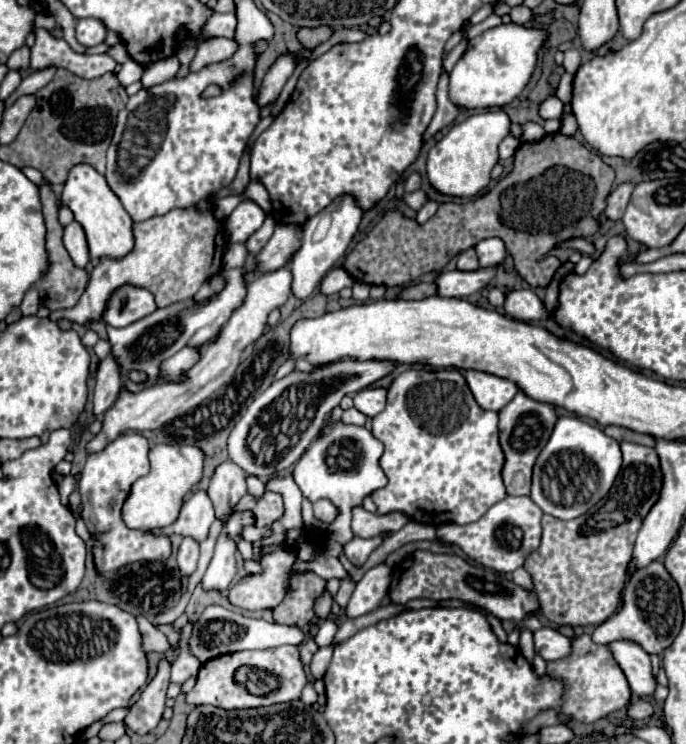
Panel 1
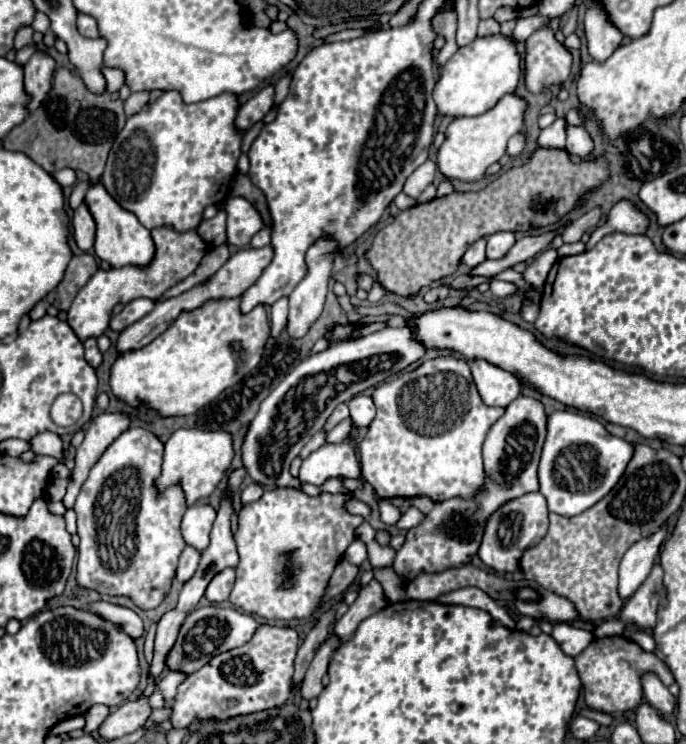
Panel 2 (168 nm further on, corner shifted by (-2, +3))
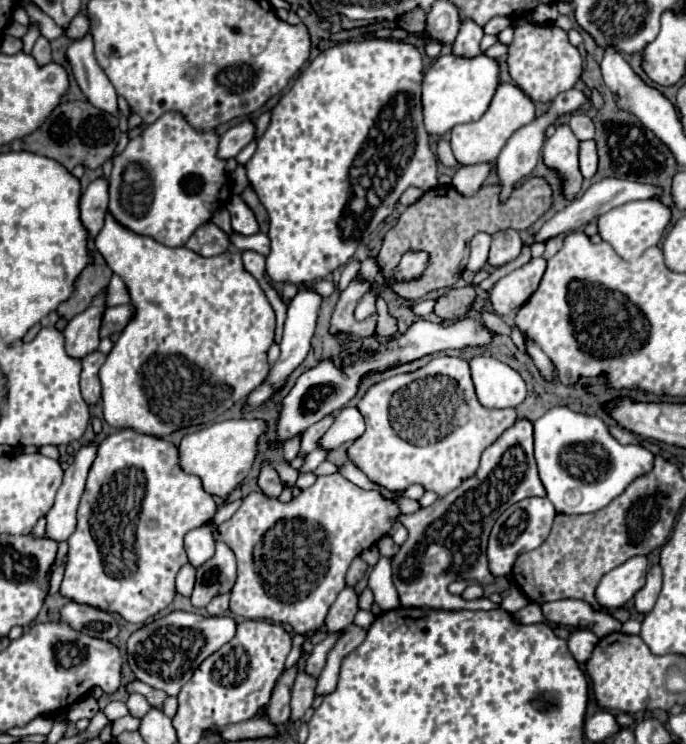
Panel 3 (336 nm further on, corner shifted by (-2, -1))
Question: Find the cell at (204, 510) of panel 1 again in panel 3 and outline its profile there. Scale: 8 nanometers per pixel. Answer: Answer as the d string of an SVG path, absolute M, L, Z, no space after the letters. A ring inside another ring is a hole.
M207 522L199 528L193 528L185 534L185 550L189 556L189 562L199 568L205 560L209 560L215 552L215 538L213 538L213 526Z

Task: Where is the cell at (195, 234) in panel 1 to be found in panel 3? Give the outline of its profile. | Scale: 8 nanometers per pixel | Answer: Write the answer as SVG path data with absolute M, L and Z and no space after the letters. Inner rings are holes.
M99 292L91 306L83 310L81 314L73 316L69 324L65 326L65 348L67 354L73 358L83 358L89 352L95 352L99 346L99 328L103 322L103 312L107 308L105 304L107 292Z

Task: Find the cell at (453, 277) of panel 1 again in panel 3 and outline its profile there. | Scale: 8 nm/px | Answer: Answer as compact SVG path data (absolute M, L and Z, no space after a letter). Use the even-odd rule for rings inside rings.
M605 178L601 182L595 182L593 186L589 186L579 198L575 198L565 210L557 212L549 222L543 224L543 228L535 234L533 238L533 244L545 244L547 240L559 236L559 234L565 234L565 232L573 232L573 230L579 230L583 224L589 224L591 220L599 218L601 214L613 210L615 206L621 206L625 202L631 202L631 200L645 200L645 198L653 198L655 194L659 194L659 190L655 186L649 186L649 184L639 184L639 182L629 182L629 180L617 180L617 178Z

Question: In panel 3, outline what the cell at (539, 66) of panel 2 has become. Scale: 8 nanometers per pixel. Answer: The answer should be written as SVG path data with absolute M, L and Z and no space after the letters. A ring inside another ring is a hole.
M531 24L515 28L515 38L509 44L509 74L517 82L517 86L535 102L551 102L557 94L571 90L581 78L581 56L575 46L567 40L567 32L563 32L555 24Z

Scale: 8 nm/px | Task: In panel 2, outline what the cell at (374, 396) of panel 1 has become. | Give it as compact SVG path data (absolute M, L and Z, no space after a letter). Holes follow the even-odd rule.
M357 394L355 398L351 398L347 402L347 406L349 406L349 416L353 422L353 428L365 428L375 418L375 404L365 394Z

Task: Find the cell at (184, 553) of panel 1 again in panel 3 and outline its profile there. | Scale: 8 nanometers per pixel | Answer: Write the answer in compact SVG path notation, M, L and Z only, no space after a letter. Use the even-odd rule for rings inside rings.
M187 562L177 574L177 592L183 596L191 596L193 584L195 584L195 568Z

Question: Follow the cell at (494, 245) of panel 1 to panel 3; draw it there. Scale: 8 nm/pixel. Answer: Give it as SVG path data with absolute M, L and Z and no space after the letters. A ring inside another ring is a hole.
M503 230L493 234L491 250L489 250L489 264L493 268L499 268L511 260L515 260L521 254L523 242L517 234L517 230Z

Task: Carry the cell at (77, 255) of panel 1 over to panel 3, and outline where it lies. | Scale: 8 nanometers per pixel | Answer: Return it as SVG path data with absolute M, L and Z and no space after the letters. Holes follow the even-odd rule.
M97 178L95 182L89 184L89 188L83 192L81 196L81 222L87 230L87 234L91 238L95 238L99 234L99 230L103 228L103 218L107 212L107 180Z

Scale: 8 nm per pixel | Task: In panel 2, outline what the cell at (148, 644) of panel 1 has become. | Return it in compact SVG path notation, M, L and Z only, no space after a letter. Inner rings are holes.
M93 602L89 606L89 612L117 624L117 628L121 628L125 634L129 634L131 638L139 638L143 634L143 622L141 618L129 610L129 608L123 608L123 606L115 606L115 604L109 604L109 602Z

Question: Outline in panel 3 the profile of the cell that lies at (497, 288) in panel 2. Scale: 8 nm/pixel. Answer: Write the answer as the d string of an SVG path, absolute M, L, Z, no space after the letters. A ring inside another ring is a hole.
M531 258L527 264L503 276L491 288L491 308L497 314L509 314L521 308L539 286L547 268L545 258Z

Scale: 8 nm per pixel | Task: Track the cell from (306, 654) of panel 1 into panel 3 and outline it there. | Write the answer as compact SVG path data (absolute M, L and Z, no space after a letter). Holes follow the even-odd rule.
M293 664L289 670L285 670L285 674L281 676L281 680L277 682L277 688L273 690L271 702L269 702L269 712L267 718L273 724L285 724L291 716L291 690L293 690L293 682L297 678L297 664Z

